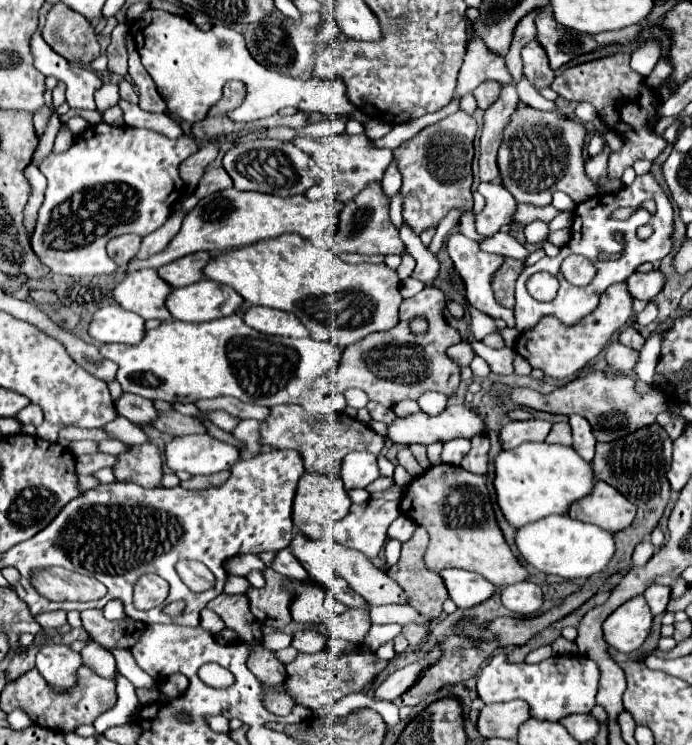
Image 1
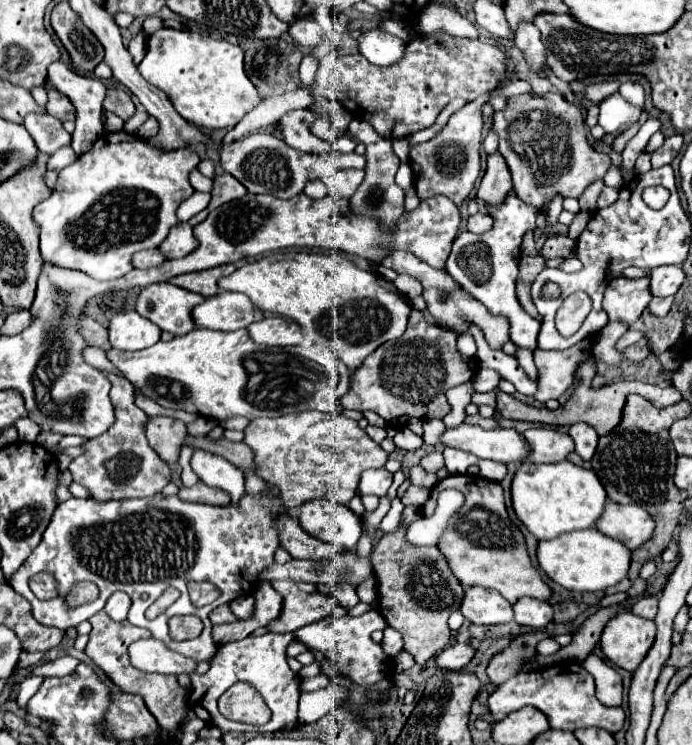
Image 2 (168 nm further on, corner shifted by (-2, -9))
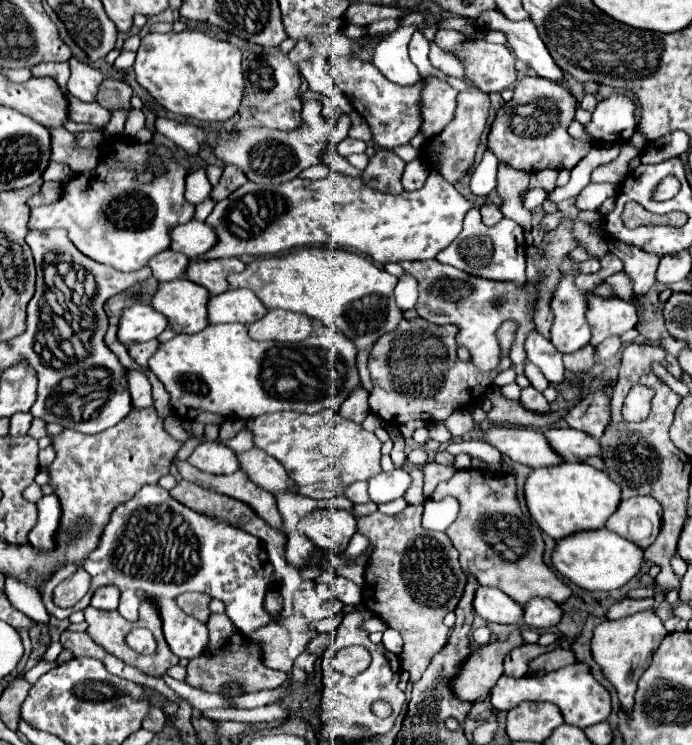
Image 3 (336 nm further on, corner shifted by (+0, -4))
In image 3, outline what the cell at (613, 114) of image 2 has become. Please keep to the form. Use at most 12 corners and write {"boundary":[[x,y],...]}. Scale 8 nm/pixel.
{"boundary":[[627,96],[601,100],[585,124],[591,140],[627,142],[635,104]]}

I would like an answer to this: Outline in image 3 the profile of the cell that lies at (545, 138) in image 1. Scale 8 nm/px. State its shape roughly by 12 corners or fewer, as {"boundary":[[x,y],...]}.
{"boundary":[[537,76],[497,110],[487,150],[525,172],[575,168],[575,96]]}

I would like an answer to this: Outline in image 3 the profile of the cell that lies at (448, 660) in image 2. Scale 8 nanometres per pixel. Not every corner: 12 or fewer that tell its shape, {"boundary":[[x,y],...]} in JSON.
{"boundary":[[487,624],[475,628],[471,634],[473,646],[483,646],[491,640]]}

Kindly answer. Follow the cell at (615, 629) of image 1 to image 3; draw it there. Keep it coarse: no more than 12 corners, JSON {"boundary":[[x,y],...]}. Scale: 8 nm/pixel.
{"boundary":[[653,610],[603,620],[593,660],[631,708],[665,636]]}

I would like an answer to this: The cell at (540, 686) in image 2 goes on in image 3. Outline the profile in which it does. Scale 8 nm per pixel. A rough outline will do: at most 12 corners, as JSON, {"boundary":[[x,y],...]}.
{"boundary":[[587,664],[547,676],[501,676],[497,710],[525,700],[551,702],[567,724],[607,720],[611,698]]}

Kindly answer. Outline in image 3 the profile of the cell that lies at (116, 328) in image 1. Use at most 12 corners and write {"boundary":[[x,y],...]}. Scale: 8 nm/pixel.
{"boundary":[[153,306],[123,310],[117,336],[131,346],[157,338],[169,320]]}

